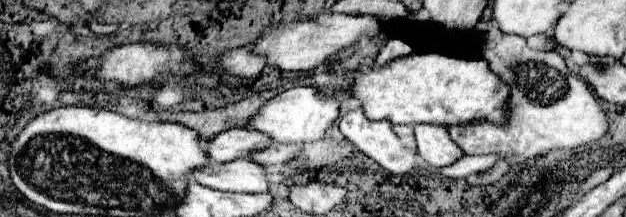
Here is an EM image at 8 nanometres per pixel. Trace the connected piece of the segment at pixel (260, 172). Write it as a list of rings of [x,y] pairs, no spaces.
[[[234,160],[226,164],[210,164],[192,172],[192,178],[208,188],[224,192],[268,192],[270,180],[266,170],[252,160]]]

